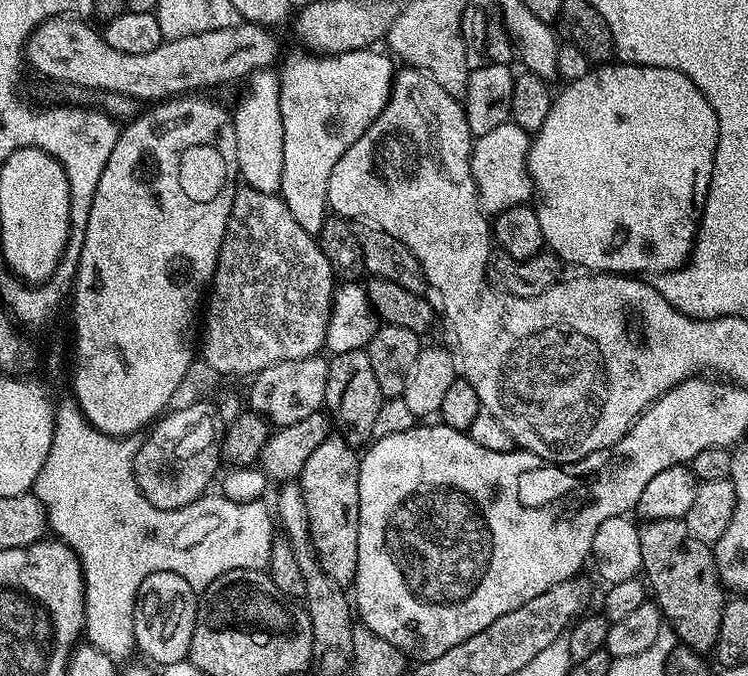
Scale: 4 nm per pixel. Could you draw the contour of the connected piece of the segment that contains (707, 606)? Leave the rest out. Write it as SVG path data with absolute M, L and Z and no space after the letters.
M683 519L649 520L639 525L639 532L642 572L646 577L646 584L651 595L652 592L656 595L653 596L654 603L660 608L665 621L675 630L679 643L690 646L695 652L711 653L716 647L726 603L726 592L720 583L720 575L716 573L716 558L713 549L706 542L698 542L698 538L690 534Z

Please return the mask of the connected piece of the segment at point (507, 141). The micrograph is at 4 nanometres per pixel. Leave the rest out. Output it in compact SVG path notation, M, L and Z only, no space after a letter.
M514 123L497 126L490 134L475 137L472 145L472 173L480 207L488 214L510 210L510 206L527 204L533 199L532 175L528 173L530 134Z

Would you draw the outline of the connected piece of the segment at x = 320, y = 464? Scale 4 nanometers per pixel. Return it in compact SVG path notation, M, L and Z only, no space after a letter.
M330 434L322 446L318 446L318 450L306 458L298 477L316 557L325 574L341 586L355 585L358 570L359 473L360 456L357 449L343 435Z

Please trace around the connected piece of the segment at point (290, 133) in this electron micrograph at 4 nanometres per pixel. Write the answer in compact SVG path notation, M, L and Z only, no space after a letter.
M375 47L343 52L337 56L322 56L307 50L292 52L283 57L278 68L280 77L280 97L278 110L282 110L282 182L278 193L284 201L286 210L290 210L294 222L302 226L302 230L312 228L322 230L322 222L326 219L328 206L328 179L330 170L338 166L338 158L366 134L366 130L382 114L386 102L392 93L394 79L394 60L391 55L377 50Z

